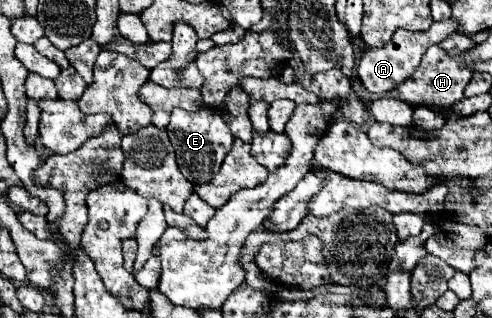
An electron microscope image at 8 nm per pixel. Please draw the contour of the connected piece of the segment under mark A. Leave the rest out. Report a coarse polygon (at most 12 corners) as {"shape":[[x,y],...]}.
{"shape":[[455,18],[425,32],[401,30],[365,50],[357,76],[373,94],[415,72],[423,52],[457,32]]}

